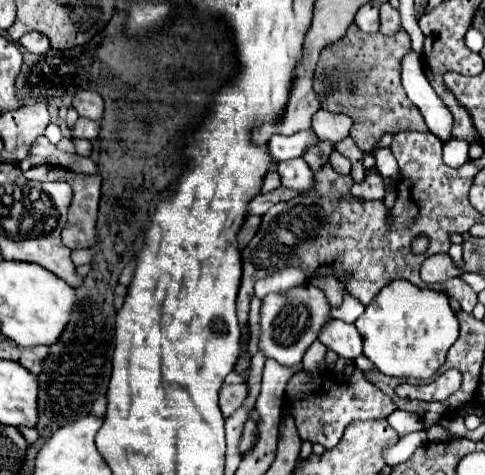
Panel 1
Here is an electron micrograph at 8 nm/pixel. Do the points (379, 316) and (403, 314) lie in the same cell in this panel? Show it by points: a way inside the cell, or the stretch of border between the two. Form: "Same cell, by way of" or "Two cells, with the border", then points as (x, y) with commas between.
Same cell, by way of (391, 315)

